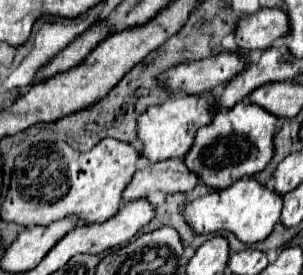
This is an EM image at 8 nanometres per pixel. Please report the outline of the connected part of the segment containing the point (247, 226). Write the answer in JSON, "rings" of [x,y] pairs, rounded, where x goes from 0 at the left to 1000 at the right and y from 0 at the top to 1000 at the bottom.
{"rings":[[[799,647],[785,662],[766,662],[739,691],[700,691],[640,735],[620,735],[601,778],[640,851],[713,851],[746,836],[766,844],[792,880],[838,887],[871,873],[898,844],[904,815],[924,800],[924,771],[931,771],[924,713],[898,705],[898,691],[878,691],[838,647]]]}

